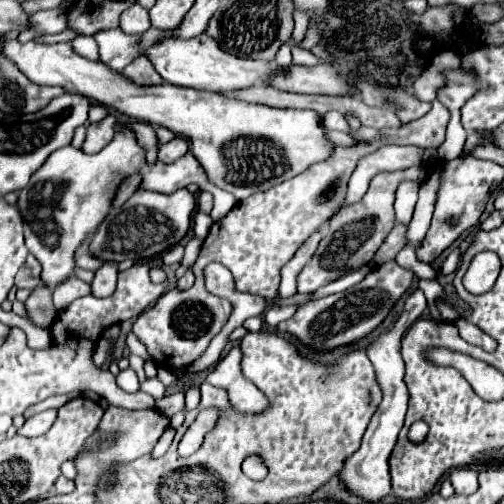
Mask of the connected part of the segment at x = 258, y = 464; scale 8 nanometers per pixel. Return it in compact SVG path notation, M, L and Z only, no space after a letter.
M248 456L246 460L244 460L244 464L242 464L242 470L244 470L244 474L248 476L248 478L252 478L252 480L262 480L262 478L266 478L266 474L268 474L268 468L266 468L266 464L264 464L264 460L260 458L260 456Z

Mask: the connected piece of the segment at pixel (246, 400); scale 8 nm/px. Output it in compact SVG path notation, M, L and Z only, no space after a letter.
M234 346L225 358L222 358L206 376L206 382L212 386L220 386L228 390L230 396L230 406L236 412L244 414L258 414L270 408L266 396L242 376L240 360L242 352L240 347Z

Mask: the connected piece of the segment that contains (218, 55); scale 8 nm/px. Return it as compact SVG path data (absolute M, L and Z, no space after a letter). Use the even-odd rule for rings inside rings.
M200 34L188 40L182 38L166 38L160 44L152 46L146 56L152 60L158 74L168 84L194 88L194 90L208 90L208 92L234 92L244 90L250 86L268 86L274 76L286 74L288 66L278 66L276 62L268 60L246 60L232 56L220 48L220 44L210 38L208 34Z

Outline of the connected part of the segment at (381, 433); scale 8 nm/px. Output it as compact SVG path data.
M418 288L414 290L404 304L404 310L400 314L400 318L396 320L394 328L388 330L386 334L380 334L368 348L366 354L376 370L378 382L382 386L384 392L384 400L380 404L380 408L376 410L376 414L372 416L366 434L362 438L362 446L346 460L344 470L340 474L340 482L346 486L346 490L350 490L350 494L356 494L358 498L362 498L364 502L382 502L386 496L390 496L390 482L388 482L388 458L390 452L396 444L398 432L404 424L404 416L406 416L406 408L408 408L408 388L404 384L404 360L400 356L400 338L402 334L410 328L410 324L422 316L426 308L426 298L424 292Z

